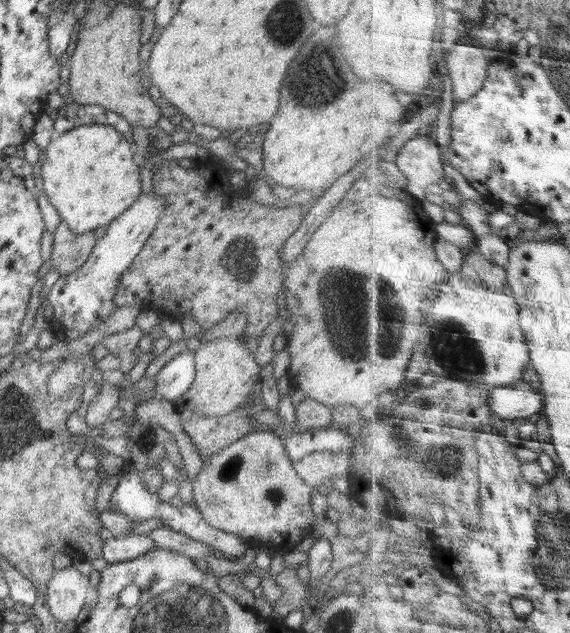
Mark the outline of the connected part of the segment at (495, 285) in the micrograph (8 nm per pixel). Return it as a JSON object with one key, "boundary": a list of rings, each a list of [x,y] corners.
{"boundary":[[[477,244],[466,252],[465,257],[462,272],[466,277],[495,290],[504,289],[508,279],[507,268],[486,259]]]}

